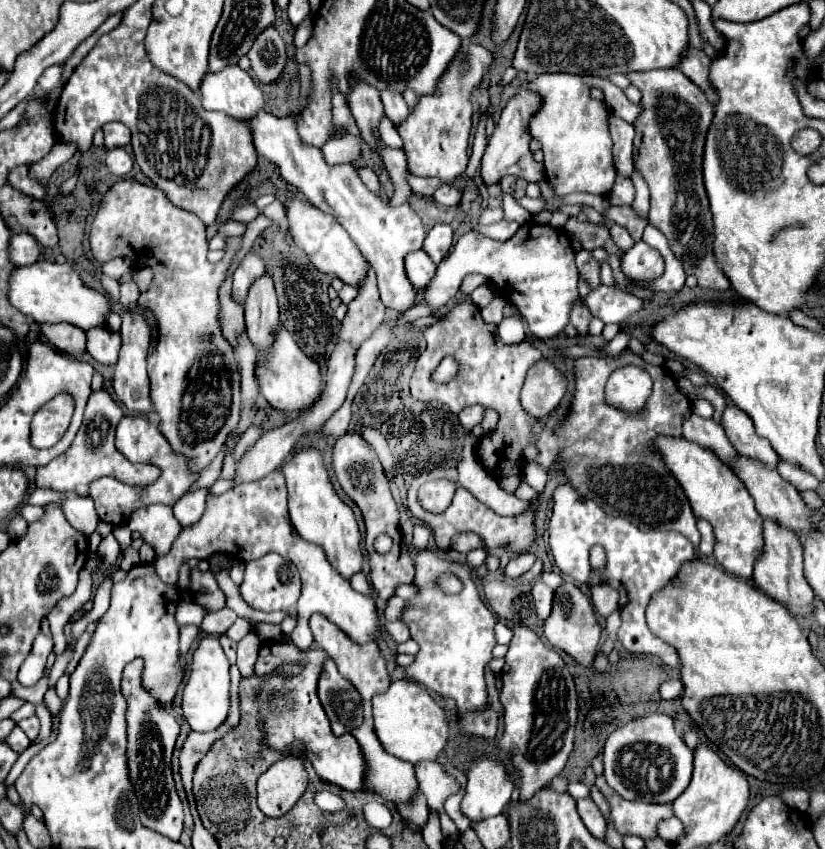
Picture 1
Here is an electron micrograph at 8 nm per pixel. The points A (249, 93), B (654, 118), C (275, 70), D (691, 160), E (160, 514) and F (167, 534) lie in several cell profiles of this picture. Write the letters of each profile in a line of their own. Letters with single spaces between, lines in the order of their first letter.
A
B D
C
E F

